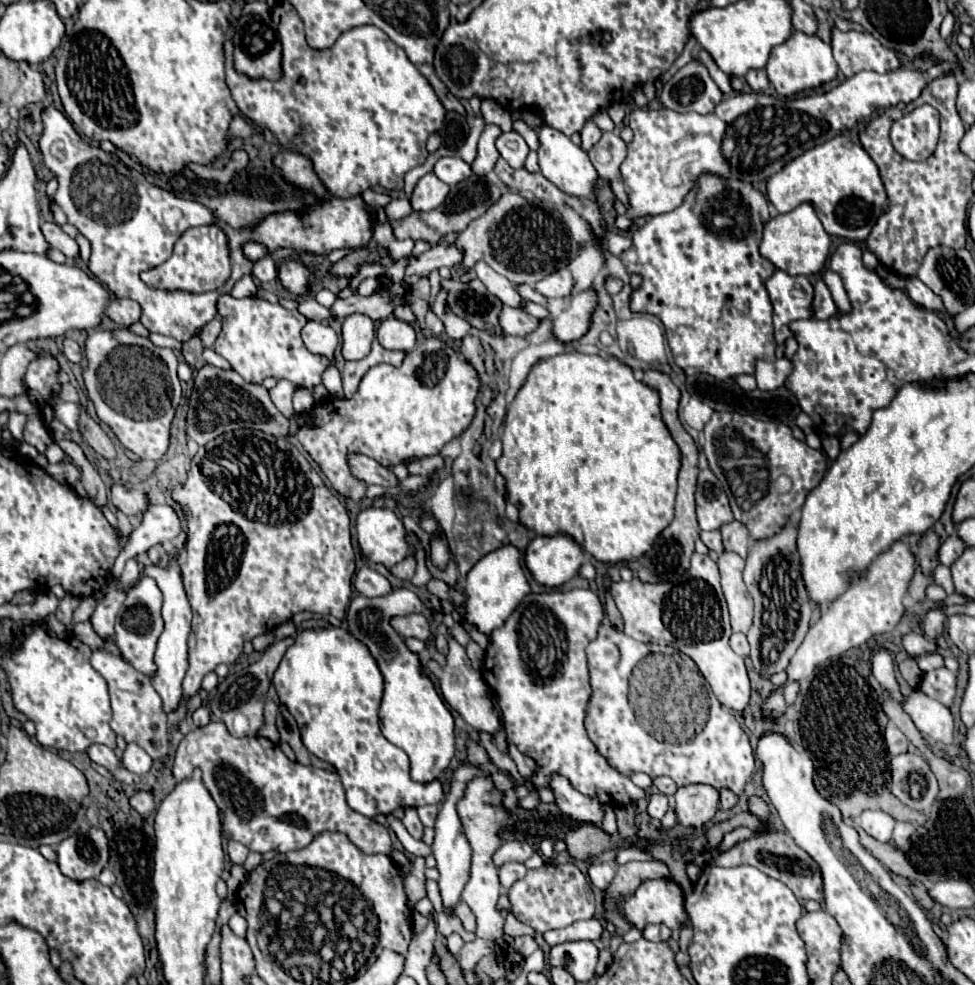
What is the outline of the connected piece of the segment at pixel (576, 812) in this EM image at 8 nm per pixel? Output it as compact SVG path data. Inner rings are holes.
M554 775L552 783L550 783L554 795L556 795L556 805L574 821L580 823L588 823L594 827L600 827L604 821L604 809L600 805L598 799L586 797L582 793L578 793L568 779L564 779L562 775Z

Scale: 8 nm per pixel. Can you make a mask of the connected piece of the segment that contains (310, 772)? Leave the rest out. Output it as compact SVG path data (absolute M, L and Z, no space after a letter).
M210 721L206 727L192 729L180 741L176 755L174 755L174 763L172 763L174 781L180 783L188 779L196 767L202 771L204 785L208 787L208 793L218 805L220 821L222 821L222 835L226 839L234 839L246 845L250 851L288 853L288 851L296 851L296 849L310 845L312 839L324 831L338 831L338 833L344 833L364 853L382 853L382 855L392 853L390 831L386 835L386 827L382 823L376 823L374 819L368 819L348 807L344 787L336 773L292 763L280 751L280 747L272 743L270 739L264 739L258 735L238 739L228 733L222 721Z

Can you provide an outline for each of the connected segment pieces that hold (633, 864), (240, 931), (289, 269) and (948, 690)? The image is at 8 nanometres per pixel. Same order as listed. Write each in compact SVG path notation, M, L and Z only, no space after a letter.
M628 861L616 867L616 875L610 885L604 889L604 919L610 921L620 933L630 931L628 919L622 915L622 903L636 887L646 879L668 879L670 871L662 861Z
M234 913L234 915L232 915L232 919L230 919L228 927L230 927L230 929L232 929L232 933L234 933L234 935L238 935L238 937L244 937L244 935L246 935L246 919L244 919L242 915L238 915L238 913Z
M290 259L278 267L278 279L288 293L302 297L310 291L312 271L300 259Z
M946 667L928 671L920 679L920 689L928 697L940 701L946 707L952 707L956 697L956 673L948 671Z

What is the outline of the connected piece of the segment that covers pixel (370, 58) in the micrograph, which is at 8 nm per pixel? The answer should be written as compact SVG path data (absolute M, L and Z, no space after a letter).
M280 1L276 5L276 13L280 15L278 33L282 41L282 79L250 79L240 75L232 65L232 43L226 41L226 85L232 91L232 97L248 119L258 125L268 127L280 141L282 147L298 149L314 161L314 169L326 189L342 199L350 199L360 195L362 191L382 185L390 191L400 191L404 183L404 175L422 165L428 157L426 141L434 131L440 131L444 125L446 109L432 91L432 85L424 79L414 63L406 57L406 53L388 39L388 35L374 27L362 25L346 31L338 37L334 47L328 49L310 49L304 39L304 25L298 11L288 3Z

